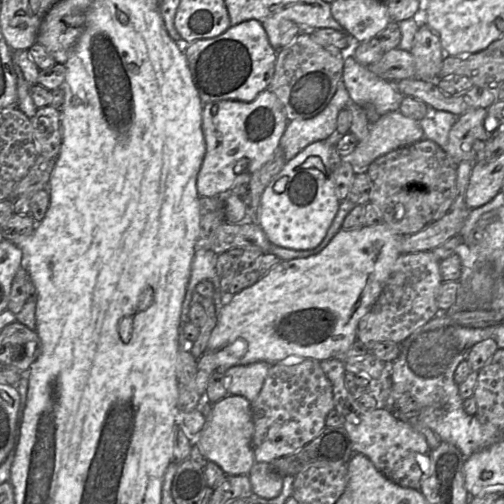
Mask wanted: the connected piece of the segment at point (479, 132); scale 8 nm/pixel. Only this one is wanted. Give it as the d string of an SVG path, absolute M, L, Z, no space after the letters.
M472 109L458 117L449 132L446 153L454 164L461 161L476 163L477 151L474 149L476 140L486 141L487 133L484 120L487 109Z

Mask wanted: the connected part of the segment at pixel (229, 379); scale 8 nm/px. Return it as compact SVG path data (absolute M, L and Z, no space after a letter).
M254 362L236 365L223 371L228 395L240 395L250 402L260 393L271 365L267 362Z

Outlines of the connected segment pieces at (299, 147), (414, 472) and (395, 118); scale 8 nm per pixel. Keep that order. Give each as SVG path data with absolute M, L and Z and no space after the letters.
M341 79L334 96L323 111L309 119L288 121L279 143L285 161L291 160L309 144L331 136L336 131L339 112L347 107L350 100Z
M338 358L320 361L320 366L333 387L334 409L343 416L343 427L354 452L366 456L375 468L391 482L418 489L430 468L431 449L423 434L409 421L397 418L387 409L366 409L358 403L345 386L344 363Z
M399 110L386 113L381 115L380 118L373 124L370 124L370 130L368 136L359 141L355 150L351 153L348 158L343 158L344 160L348 160L354 169L354 175L361 171L366 171L367 167L377 158L383 156L399 147L410 145L421 141L424 139L424 132L422 127L420 126L420 121L405 117Z

